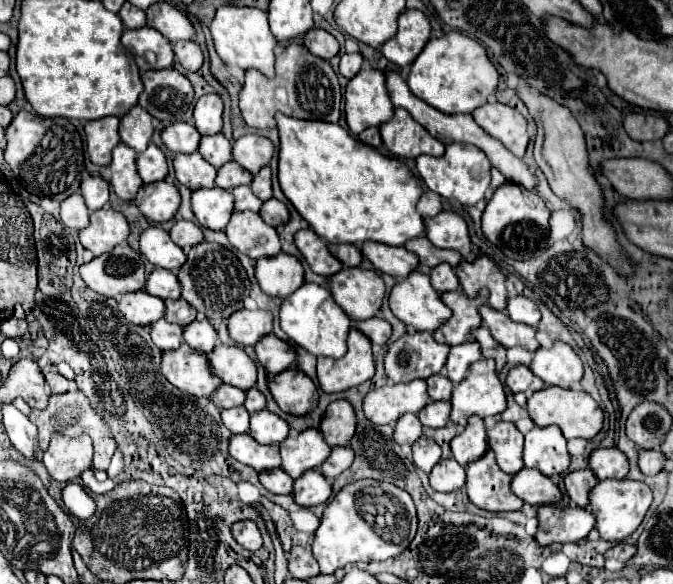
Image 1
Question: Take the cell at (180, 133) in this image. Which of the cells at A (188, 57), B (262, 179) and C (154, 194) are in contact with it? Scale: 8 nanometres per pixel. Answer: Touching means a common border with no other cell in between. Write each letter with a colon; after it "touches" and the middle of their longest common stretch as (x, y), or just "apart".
A: apart
B: apart
C: apart

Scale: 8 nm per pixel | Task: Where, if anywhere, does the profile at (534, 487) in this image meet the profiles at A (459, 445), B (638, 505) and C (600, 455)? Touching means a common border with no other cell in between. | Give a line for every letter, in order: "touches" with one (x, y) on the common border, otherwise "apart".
A: apart
B: apart
C: apart

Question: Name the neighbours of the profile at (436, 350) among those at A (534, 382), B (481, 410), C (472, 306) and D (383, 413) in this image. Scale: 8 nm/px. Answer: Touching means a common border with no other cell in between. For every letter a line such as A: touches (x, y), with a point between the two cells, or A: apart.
A: apart
B: apart
C: touches (438, 340)
D: touches (407, 382)

